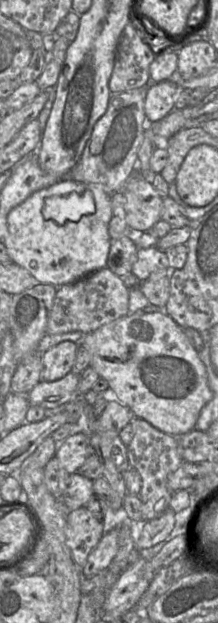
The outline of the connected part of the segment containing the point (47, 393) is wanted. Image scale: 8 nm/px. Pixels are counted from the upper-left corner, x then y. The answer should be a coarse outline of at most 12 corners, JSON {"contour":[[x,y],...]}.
{"contour":[[80,374],[41,380],[28,393],[29,404],[55,409],[76,396]]}

